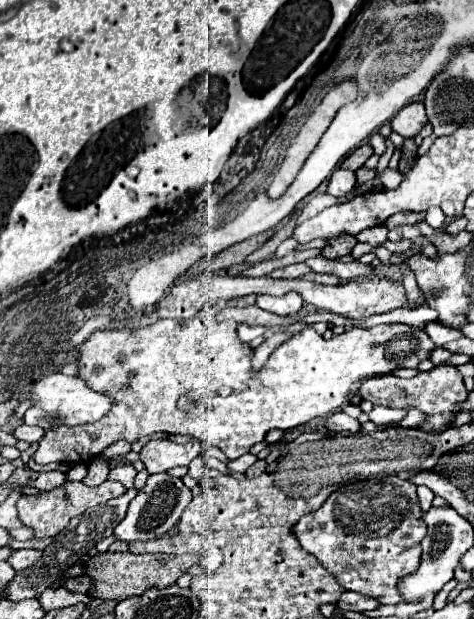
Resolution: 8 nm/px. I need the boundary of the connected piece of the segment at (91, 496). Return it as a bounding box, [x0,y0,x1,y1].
[18,481,126,539]

